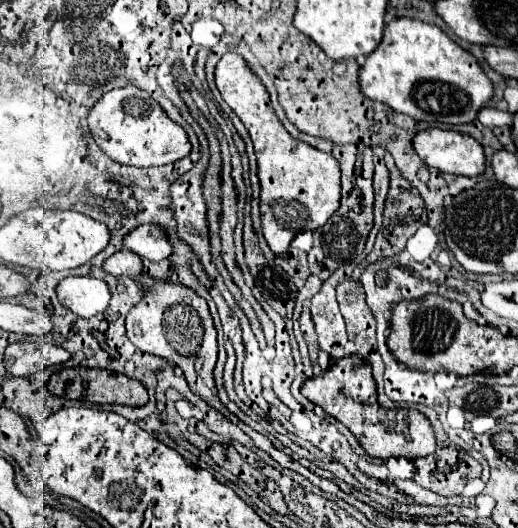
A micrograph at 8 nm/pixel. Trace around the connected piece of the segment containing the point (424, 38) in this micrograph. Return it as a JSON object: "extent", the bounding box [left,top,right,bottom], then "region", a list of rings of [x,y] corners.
{"extent":[360,18,492,124],"region":[[[398,18],[384,28],[384,38],[378,48],[366,58],[360,68],[360,90],[370,100],[388,104],[400,114],[408,114],[422,122],[438,124],[468,124],[474,122],[478,112],[492,100],[492,80],[482,70],[480,62],[464,48],[460,48],[442,28],[412,18]]]}

